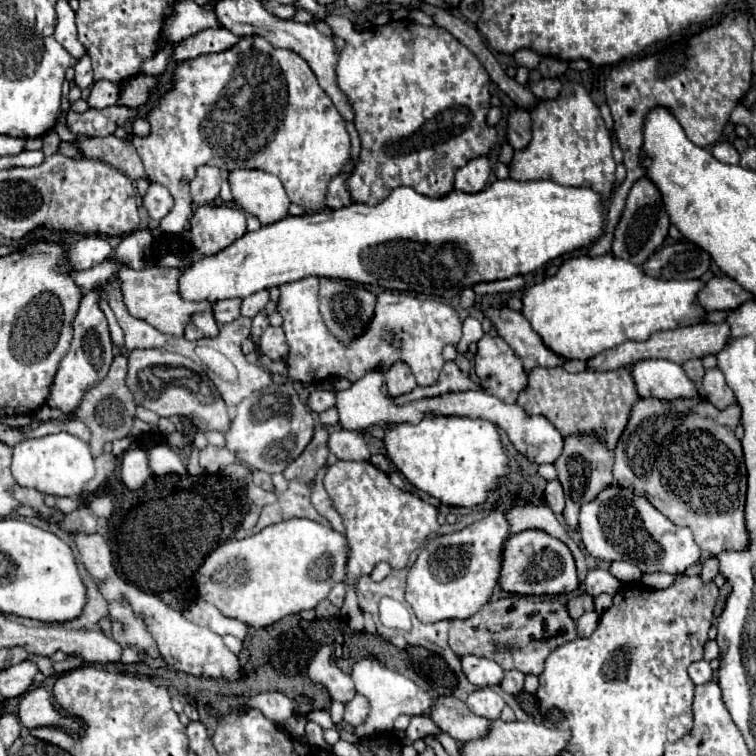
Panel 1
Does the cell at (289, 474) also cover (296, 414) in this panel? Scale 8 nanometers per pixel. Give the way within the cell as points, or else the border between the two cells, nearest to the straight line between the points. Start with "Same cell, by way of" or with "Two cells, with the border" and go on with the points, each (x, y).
Two cells, with the border (286, 468), (288, 464), (296, 460), (306, 449), (306, 446), (308, 446), (312, 439), (317, 422)

